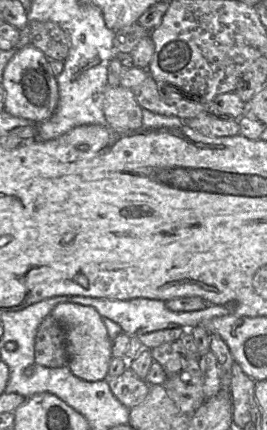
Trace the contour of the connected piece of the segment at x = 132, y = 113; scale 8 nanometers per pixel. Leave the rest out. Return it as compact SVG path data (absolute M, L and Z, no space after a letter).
M106 86L103 112L108 126L118 133L131 133L143 126L142 107L133 91L123 86Z

